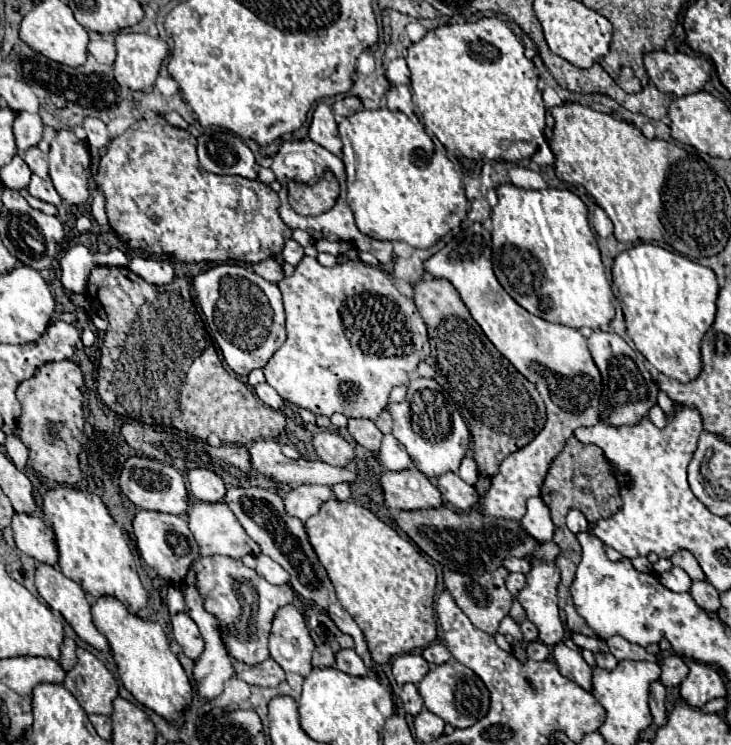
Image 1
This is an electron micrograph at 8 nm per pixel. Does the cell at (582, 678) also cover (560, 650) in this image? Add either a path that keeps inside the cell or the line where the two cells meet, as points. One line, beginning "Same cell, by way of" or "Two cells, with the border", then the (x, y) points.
Same cell, by way of (576, 663)

